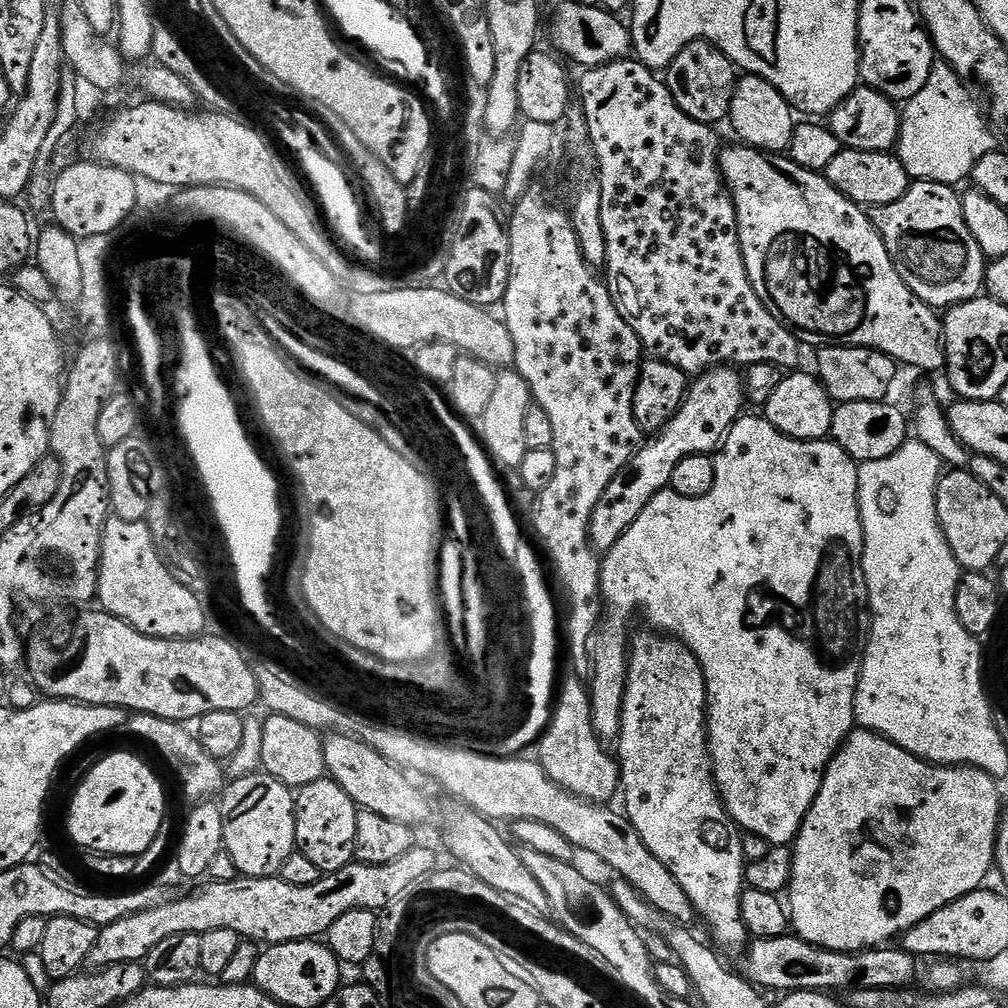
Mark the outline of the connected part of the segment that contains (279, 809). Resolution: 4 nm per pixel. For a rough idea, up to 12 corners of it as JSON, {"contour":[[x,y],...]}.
{"contour":[[233,779],[223,851],[241,877],[276,876],[296,851],[293,789]]}

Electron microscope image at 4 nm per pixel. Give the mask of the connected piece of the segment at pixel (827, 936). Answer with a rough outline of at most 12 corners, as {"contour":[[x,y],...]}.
{"contour":[[857,727],[791,845],[791,931],[895,941],[996,863],[997,777]]}

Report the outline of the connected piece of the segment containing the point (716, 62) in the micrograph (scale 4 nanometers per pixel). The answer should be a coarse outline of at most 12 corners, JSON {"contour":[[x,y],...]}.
{"contour":[[707,40],[666,69],[674,102],[709,126],[729,119],[736,65]]}

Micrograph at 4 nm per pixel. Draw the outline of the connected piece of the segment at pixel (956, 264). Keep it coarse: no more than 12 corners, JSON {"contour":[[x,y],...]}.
{"contour":[[953,185],[871,209],[902,282],[937,310],[985,291]]}

